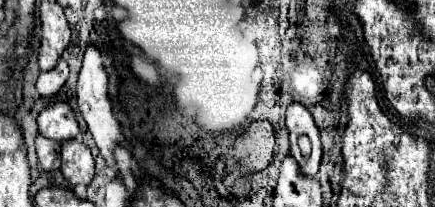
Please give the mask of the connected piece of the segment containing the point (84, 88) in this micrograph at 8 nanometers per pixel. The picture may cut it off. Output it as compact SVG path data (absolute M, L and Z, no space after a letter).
M88 43L86 45L86 51L84 51L84 61L82 61L82 69L78 73L78 83L76 83L76 99L78 99L78 109L90 129L90 133L94 135L96 139L96 145L102 153L102 157L106 159L108 167L114 169L118 173L118 165L116 165L116 159L114 159L114 149L116 145L122 145L122 147L128 147L130 145L126 143L122 131L120 131L120 123L116 121L116 117L112 115L112 107L110 107L110 97L108 97L108 73L104 69L104 63L102 63L102 55L100 55L100 49L94 45L94 43Z

